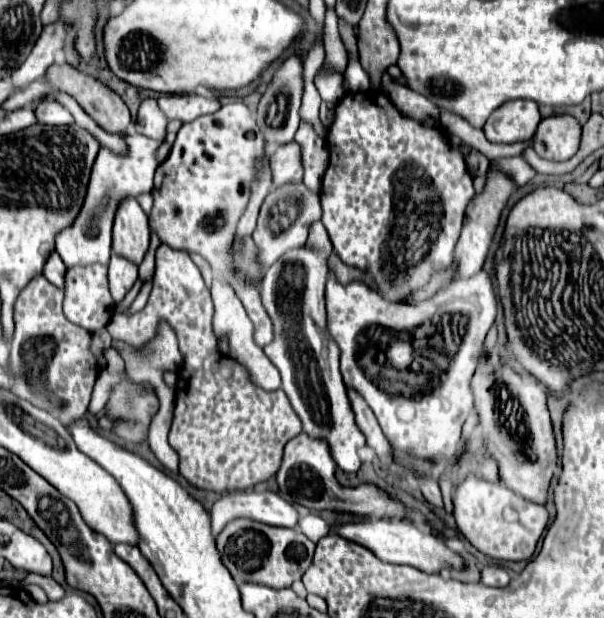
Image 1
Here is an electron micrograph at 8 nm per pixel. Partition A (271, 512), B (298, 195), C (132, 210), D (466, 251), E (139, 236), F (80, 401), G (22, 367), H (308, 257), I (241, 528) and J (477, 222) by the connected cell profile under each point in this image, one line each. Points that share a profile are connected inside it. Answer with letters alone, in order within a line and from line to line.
A
B
C E
D J
F G
H
I

